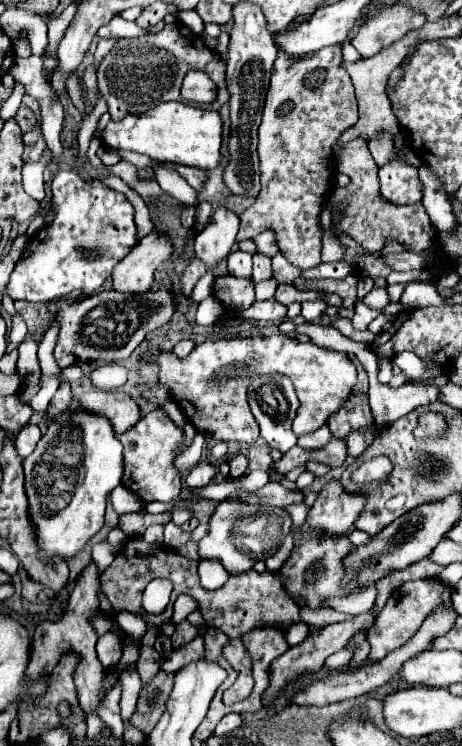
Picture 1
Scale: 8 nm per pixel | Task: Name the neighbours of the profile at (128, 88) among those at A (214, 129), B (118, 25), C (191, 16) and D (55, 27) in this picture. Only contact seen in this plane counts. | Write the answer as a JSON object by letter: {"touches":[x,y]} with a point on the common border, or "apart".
{"A":{"touches":[136,112]},"B":{"touches":[132,36]},"C":{"touches":[188,27]},"D":"apart"}

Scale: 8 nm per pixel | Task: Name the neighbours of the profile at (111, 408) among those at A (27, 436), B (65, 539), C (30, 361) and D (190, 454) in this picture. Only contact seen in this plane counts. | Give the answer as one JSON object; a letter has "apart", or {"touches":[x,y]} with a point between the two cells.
{"A":"apart","B":{"touches":[98,415]},"C":"apart","D":"apart"}

